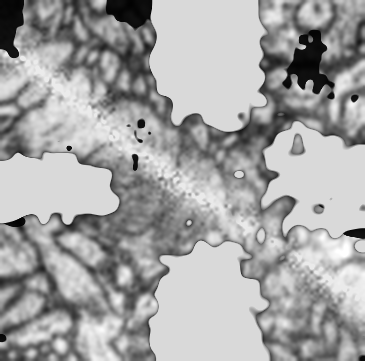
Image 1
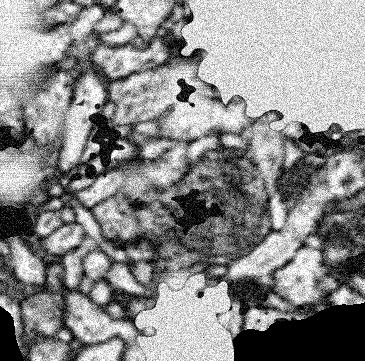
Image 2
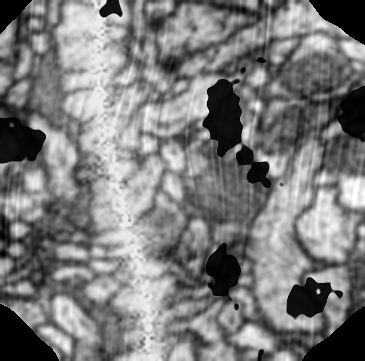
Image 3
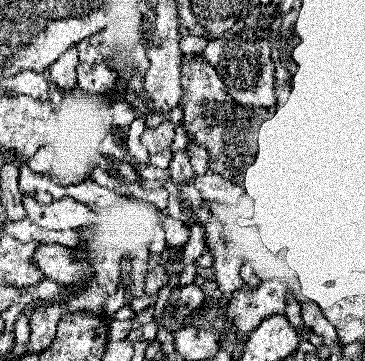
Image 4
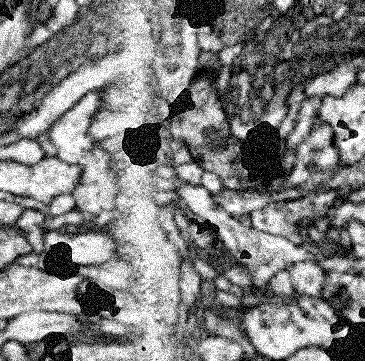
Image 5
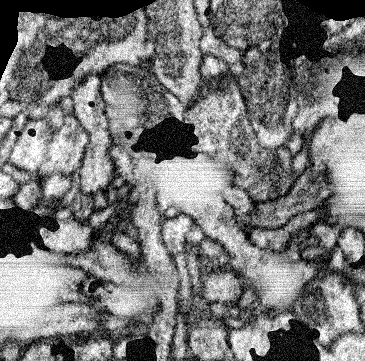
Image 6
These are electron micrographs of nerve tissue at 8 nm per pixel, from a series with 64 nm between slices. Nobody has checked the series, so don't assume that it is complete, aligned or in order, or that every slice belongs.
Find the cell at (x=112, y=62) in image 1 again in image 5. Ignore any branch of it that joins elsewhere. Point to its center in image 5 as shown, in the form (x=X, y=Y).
(x=307, y=280)

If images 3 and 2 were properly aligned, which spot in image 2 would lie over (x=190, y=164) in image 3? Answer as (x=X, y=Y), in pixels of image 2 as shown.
(x=210, y=176)

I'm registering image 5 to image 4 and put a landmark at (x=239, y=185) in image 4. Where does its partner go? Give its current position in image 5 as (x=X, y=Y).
(x=254, y=199)

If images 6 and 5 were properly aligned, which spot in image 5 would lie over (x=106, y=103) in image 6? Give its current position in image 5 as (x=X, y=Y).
(x=98, y=118)

